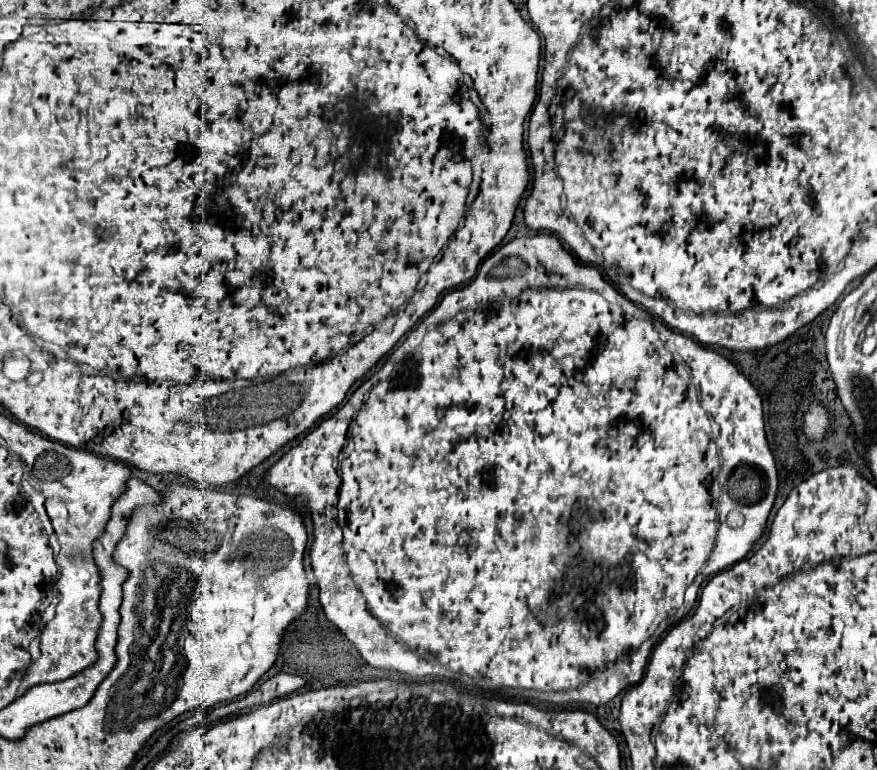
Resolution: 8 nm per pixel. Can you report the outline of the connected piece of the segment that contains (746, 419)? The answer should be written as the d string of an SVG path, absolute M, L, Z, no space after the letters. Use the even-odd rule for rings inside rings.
M552 234L516 238L488 256L482 262L474 280L470 280L462 288L448 292L442 302L434 310L430 310L430 316L424 320L424 330L428 330L430 326L432 330L428 330L428 334L424 334L424 338L420 338L420 342L416 342L412 350L404 350L402 344L392 352L396 354L396 364L388 378L380 380L378 384L377 380L370 378L350 396L348 402L352 402L352 398L358 398L356 402L352 402L356 406L358 402L364 402L364 394L374 386L368 392L368 398L362 404L356 422L350 426L344 450L340 452L340 446L320 446L320 454L308 454L304 470L296 466L296 474L292 474L292 478L284 478L284 482L276 486L276 490L286 494L288 498L300 496L304 506L308 508L314 524L310 564L316 576L316 584L320 588L320 604L326 618L340 628L340 632L356 646L360 656L370 666L398 670L410 676L445 678L446 681L454 682L461 692L462 686L469 684L480 686L479 690L484 692L503 692L503 697L498 697L503 699L498 700L500 704L517 704L507 701L516 698L533 703L588 703L600 706L610 702L620 690L634 686L642 680L650 652L659 637L673 626L672 623L678 623L688 616L688 612L694 608L702 582L708 580L708 576L748 556L748 552L766 530L766 520L774 506L778 490L776 464L764 432L762 400L750 380L742 376L736 366L724 356L716 354L714 350L702 348L692 338L666 328L652 316L644 316L644 310L640 312L640 308L636 308L626 296L622 296L608 282L604 282L596 268L576 264L572 254L566 252L558 238L554 238ZM509 294L516 298L503 300ZM336 466L342 468L342 486L340 474L336 474ZM714 481L720 483L724 490L724 498L720 498L720 502L724 502L724 506L720 506L720 530L718 500L712 496ZM728 514L740 516L738 526L732 528L732 524L728 524ZM592 674L596 674L596 680L588 682Z

